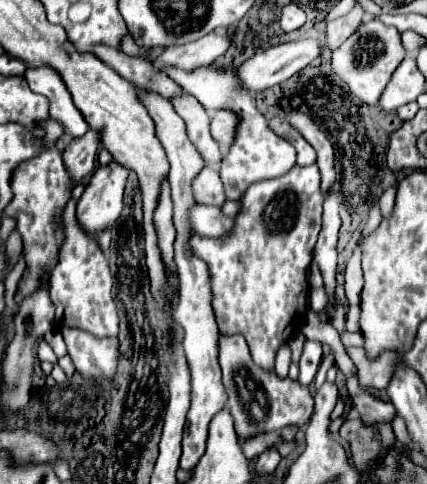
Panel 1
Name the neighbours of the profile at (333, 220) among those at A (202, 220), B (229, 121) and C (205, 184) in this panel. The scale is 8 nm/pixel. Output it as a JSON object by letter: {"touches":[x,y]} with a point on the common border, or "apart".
{"A":"apart","B":"apart","C":"apart"}

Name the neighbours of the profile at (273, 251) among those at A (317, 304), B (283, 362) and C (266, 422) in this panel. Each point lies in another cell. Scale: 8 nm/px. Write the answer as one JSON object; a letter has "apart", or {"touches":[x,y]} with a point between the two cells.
{"A":{"touches":[307,298]},"B":{"touches":[276,352]},"C":{"touches":[248,347]}}

